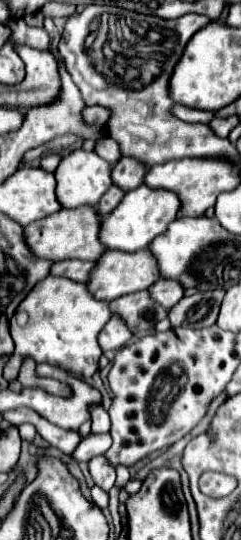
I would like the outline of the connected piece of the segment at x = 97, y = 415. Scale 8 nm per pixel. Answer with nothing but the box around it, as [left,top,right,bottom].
[90,405,110,433]

